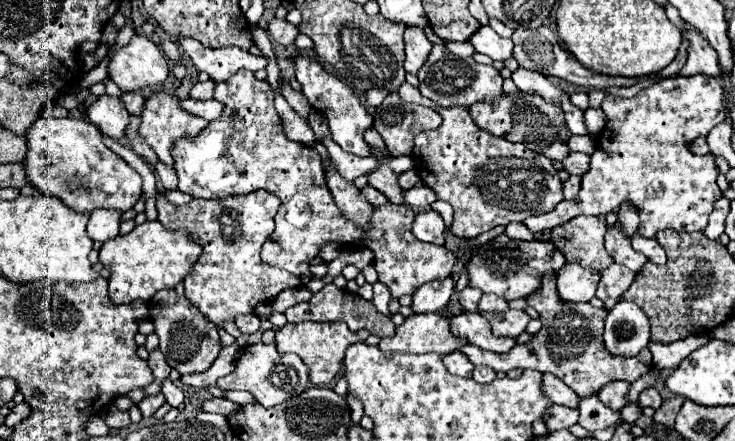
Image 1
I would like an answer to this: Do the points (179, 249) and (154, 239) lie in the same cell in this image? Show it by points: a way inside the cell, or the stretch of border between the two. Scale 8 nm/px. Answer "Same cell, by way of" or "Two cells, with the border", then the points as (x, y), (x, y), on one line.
Same cell, by way of (167, 247)

